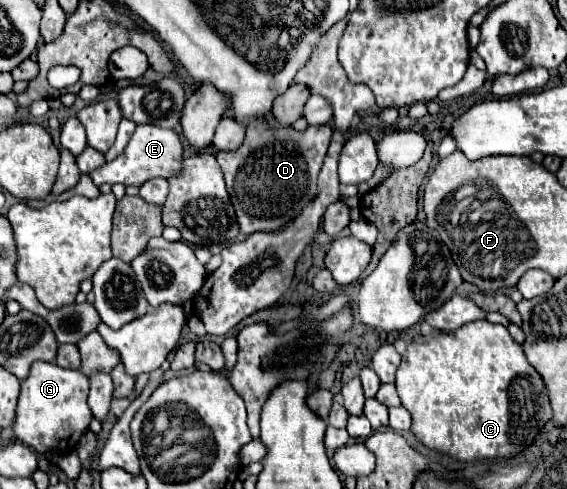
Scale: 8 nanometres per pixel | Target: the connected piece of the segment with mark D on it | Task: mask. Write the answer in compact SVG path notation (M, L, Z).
M254 120L242 146L234 152L218 152L218 164L226 178L226 188L234 204L242 234L274 232L292 222L316 194L316 178L330 146L334 128L328 124L308 126L304 132L294 128L272 128Z

